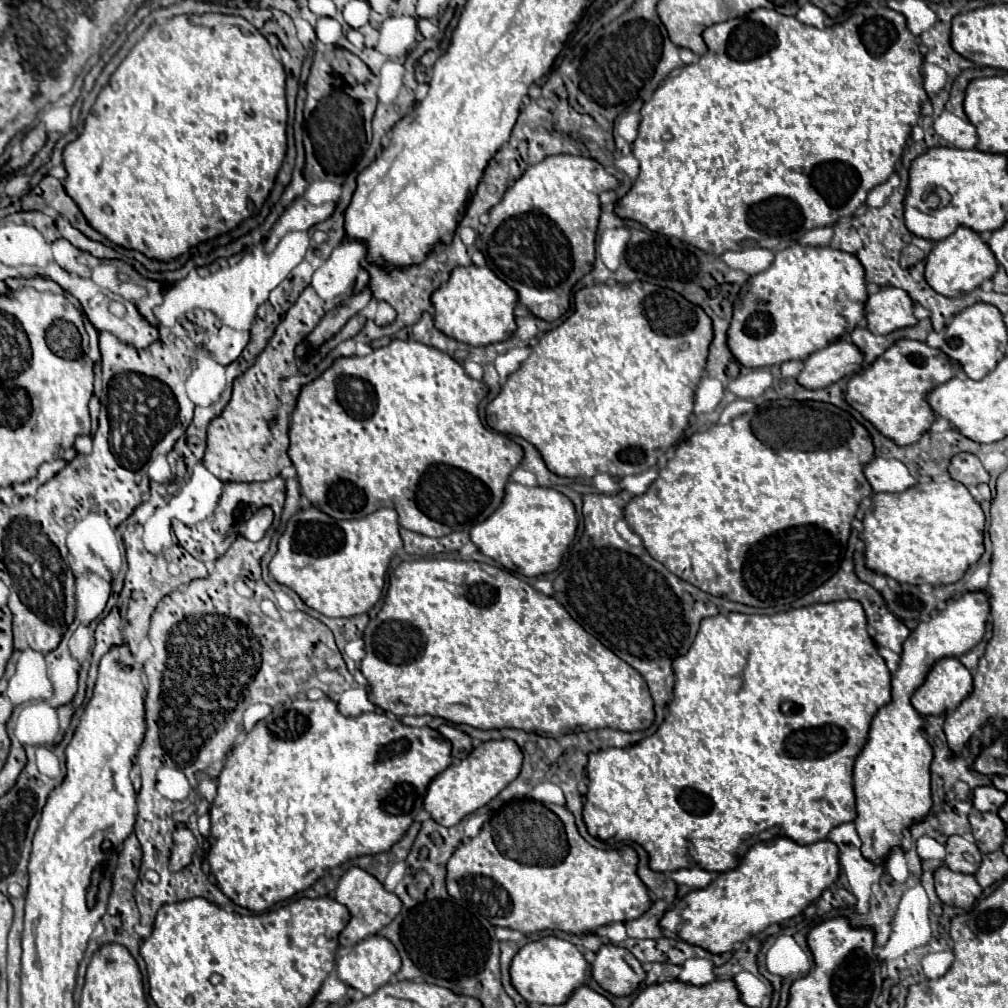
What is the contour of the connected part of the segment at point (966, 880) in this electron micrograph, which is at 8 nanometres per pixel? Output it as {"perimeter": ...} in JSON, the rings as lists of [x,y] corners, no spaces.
{"perimeter":[[[946,866],[934,872],[934,880],[936,880],[938,898],[948,906],[970,908],[982,894],[982,888],[974,876],[952,872]]]}

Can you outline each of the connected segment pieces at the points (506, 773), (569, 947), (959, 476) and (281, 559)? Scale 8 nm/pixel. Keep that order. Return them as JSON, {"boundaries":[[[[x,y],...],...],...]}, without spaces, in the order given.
{"boundaries":[[[[490,740],[474,748],[474,752],[460,764],[448,766],[428,786],[424,808],[442,826],[456,826],[464,816],[486,806],[500,790],[504,790],[522,768],[522,750],[514,740]]],[[[546,936],[536,942],[528,942],[518,950],[512,960],[510,976],[514,988],[530,1004],[564,1004],[570,994],[586,982],[588,962],[584,954],[568,940],[558,936]]],[[[960,452],[954,456],[954,460],[950,462],[950,476],[958,482],[962,482],[964,486],[978,486],[982,482],[988,482],[990,476],[984,470],[982,462],[978,456],[970,454],[970,452]]],[[[378,508],[358,520],[336,520],[320,510],[300,510],[288,522],[278,542],[278,552],[270,562],[270,574],[300,594],[300,598],[324,616],[356,616],[372,610],[384,590],[388,564],[398,548],[402,548],[398,514],[394,508]]]]}

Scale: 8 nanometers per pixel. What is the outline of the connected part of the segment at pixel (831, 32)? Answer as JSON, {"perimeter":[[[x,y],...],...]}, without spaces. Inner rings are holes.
{"perimeter":[[[864,6],[864,10],[858,8],[858,12],[854,12],[846,22],[822,30],[806,26],[794,16],[784,16],[766,8],[758,8],[746,16],[706,28],[704,40],[708,44],[708,52],[700,58],[700,62],[684,66],[678,76],[668,76],[640,110],[642,122],[638,138],[632,144],[634,156],[640,160],[640,174],[630,192],[618,200],[616,214],[624,220],[636,220],[652,232],[688,242],[712,256],[722,256],[728,250],[758,246],[778,250],[782,248],[782,240],[792,244],[812,228],[830,226],[844,216],[852,216],[866,202],[868,192],[894,174],[894,166],[902,158],[906,140],[922,116],[920,104],[928,100],[928,94],[922,88],[920,72],[924,58],[918,52],[914,38],[916,36],[908,30],[906,18],[900,12],[890,8],[870,10],[868,6]]]}

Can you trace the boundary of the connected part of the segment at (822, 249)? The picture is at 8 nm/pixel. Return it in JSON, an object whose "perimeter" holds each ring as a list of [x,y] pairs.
{"perimeter":[[[790,246],[786,250],[780,250],[776,252],[776,258],[772,262],[772,266],[756,276],[752,276],[748,280],[748,284],[742,288],[742,292],[736,296],[734,300],[734,316],[732,316],[732,322],[730,322],[730,330],[728,330],[728,348],[732,350],[732,354],[738,358],[738,362],[742,366],[748,366],[748,368],[766,368],[766,366],[774,366],[774,364],[782,364],[782,362],[788,362],[788,360],[804,360],[808,358],[812,352],[816,350],[822,350],[824,346],[840,340],[840,338],[848,338],[850,332],[866,318],[864,316],[864,306],[866,306],[866,300],[868,300],[868,290],[866,290],[866,278],[864,278],[864,266],[860,264],[860,260],[854,256],[854,254],[848,254],[848,252],[842,252],[842,250],[834,250],[830,246]]]}

